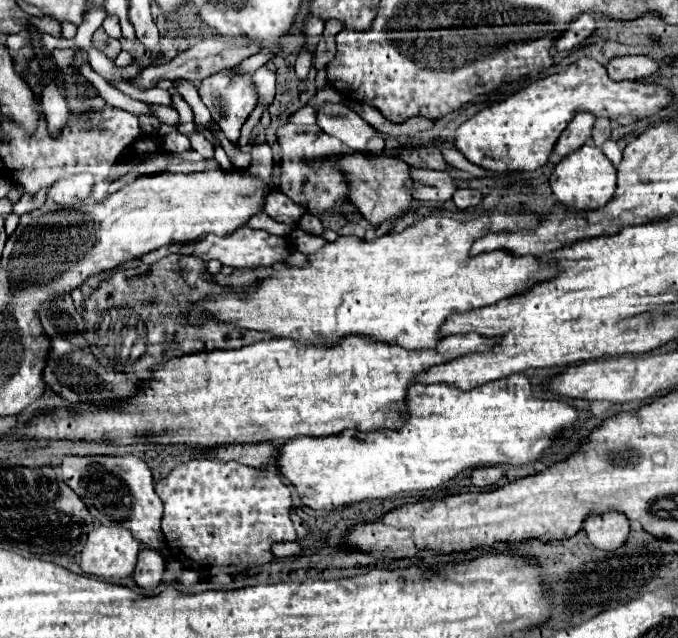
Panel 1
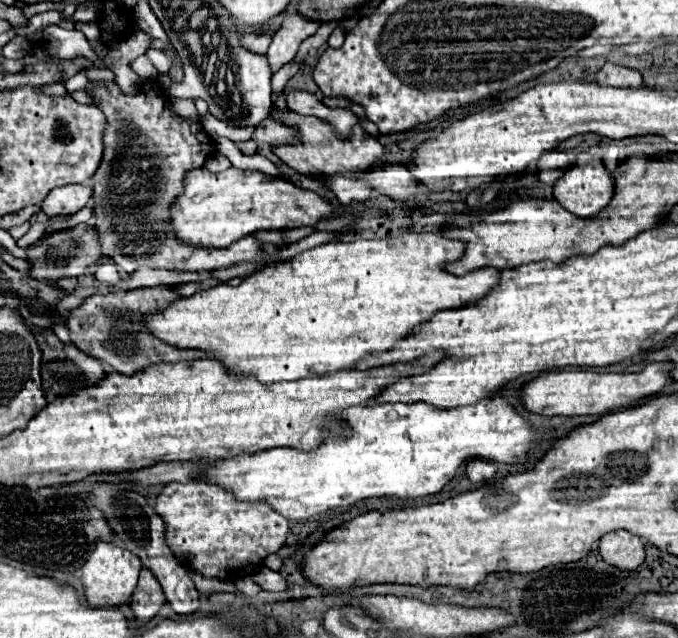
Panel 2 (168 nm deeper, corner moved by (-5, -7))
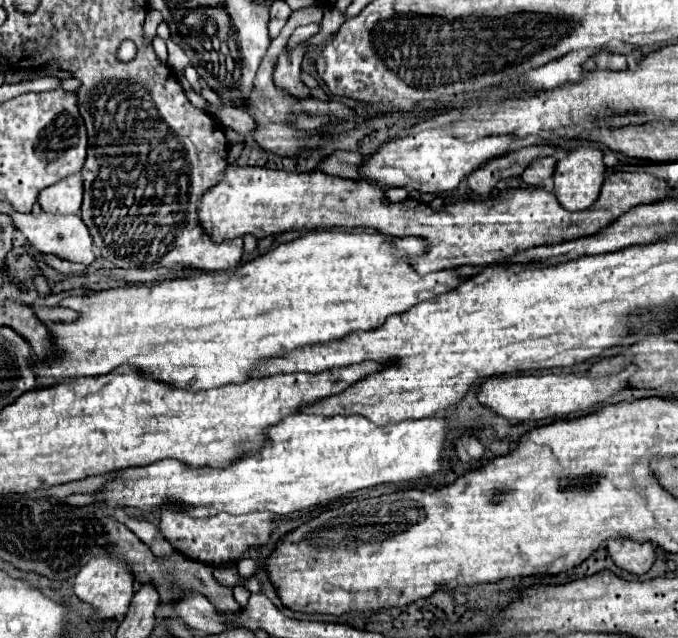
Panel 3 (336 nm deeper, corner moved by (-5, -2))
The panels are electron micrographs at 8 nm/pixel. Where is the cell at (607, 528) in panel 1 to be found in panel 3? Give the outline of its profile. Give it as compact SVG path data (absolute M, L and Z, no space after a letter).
M623 537L623 539L605 541L605 547L617 567L621 567L629 573L635 573L635 575L649 571L655 561L655 547L649 541L639 543L639 541Z

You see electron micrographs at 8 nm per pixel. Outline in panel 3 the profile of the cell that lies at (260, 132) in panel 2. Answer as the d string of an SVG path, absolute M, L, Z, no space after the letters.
M211 105L207 113L217 117L223 127L233 127L235 131L239 131L243 137L249 137L249 135L255 133L253 129L257 127L257 121L251 113L247 113L243 109L235 109L235 107L229 107L229 105L221 105L217 109L217 107Z

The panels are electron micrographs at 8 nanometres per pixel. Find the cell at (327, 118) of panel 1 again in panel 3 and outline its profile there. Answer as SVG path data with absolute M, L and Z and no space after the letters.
M303 45L295 47L295 51L287 53L283 51L277 65L275 65L275 71L273 71L273 81L279 89L287 91L289 95L293 95L295 99L309 99L311 97L311 91L309 87L301 81L299 77L299 71L301 71L301 59L303 59Z

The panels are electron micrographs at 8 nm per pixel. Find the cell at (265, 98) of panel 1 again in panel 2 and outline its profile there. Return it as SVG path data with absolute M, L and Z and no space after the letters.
M301 14L285 16L285 20L283 20L281 28L275 32L269 52L267 52L273 72L277 72L283 64L291 62L295 58L301 42L305 38L309 38L311 34L315 34L317 28L319 28L319 24L315 24L313 20L309 20Z

